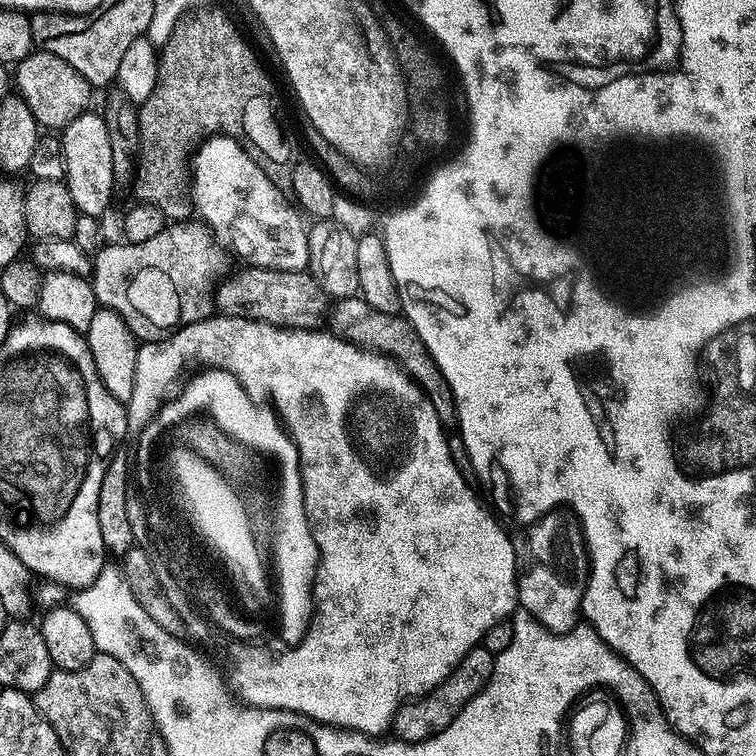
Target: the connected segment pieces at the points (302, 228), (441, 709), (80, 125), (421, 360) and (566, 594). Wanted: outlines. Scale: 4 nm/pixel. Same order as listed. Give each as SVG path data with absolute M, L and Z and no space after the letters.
M219 134L208 137L190 157L190 191L192 207L205 228L212 233L225 253L233 252L245 265L269 268L278 272L302 272L308 267L308 228L295 203L280 193L281 185L272 180L250 158L250 154L232 136Z
M483 646L471 648L462 658L462 662L458 662L456 669L441 684L437 684L423 696L409 699L400 705L392 720L391 731L407 744L417 744L419 740L428 736L438 735L446 726L450 726L450 722L460 713L462 706L466 706L466 702L470 702L487 686L495 661L495 655Z
M85 110L70 121L59 133L62 154L66 158L66 174L63 181L74 198L77 213L82 216L103 217L103 212L112 204L112 187L116 184L118 173L112 161L112 147L108 122L103 115L93 110Z
M354 295L347 296L344 300L335 301L327 313L326 320L327 318L329 324L327 327L331 334L340 340L346 340L349 344L357 344L359 348L367 348L373 352L379 352L380 355L388 357L389 360L395 360L413 383L428 395L434 410L438 410L441 424L445 426L455 425L456 407L454 406L452 391L446 386L438 366L432 361L426 350L426 346L412 329L412 323L405 320L403 315L374 310L374 306L361 300L359 295Z
M559 511L549 512L535 524L527 525L521 540L515 541L516 563L516 591L518 604L523 611L530 613L547 632L570 632L577 627L581 619L580 602L584 597L584 583L588 580L588 557L584 547L583 535L571 519L560 516Z

